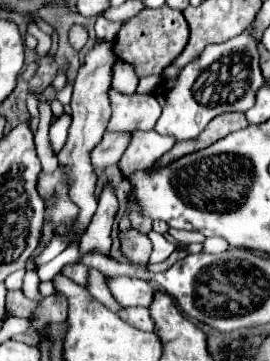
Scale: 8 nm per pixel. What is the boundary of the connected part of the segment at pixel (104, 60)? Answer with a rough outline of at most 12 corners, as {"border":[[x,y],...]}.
{"border":[[112,42],[78,70],[72,126],[58,154],[78,218],[56,236],[78,244],[98,206],[90,152],[110,120]]}

